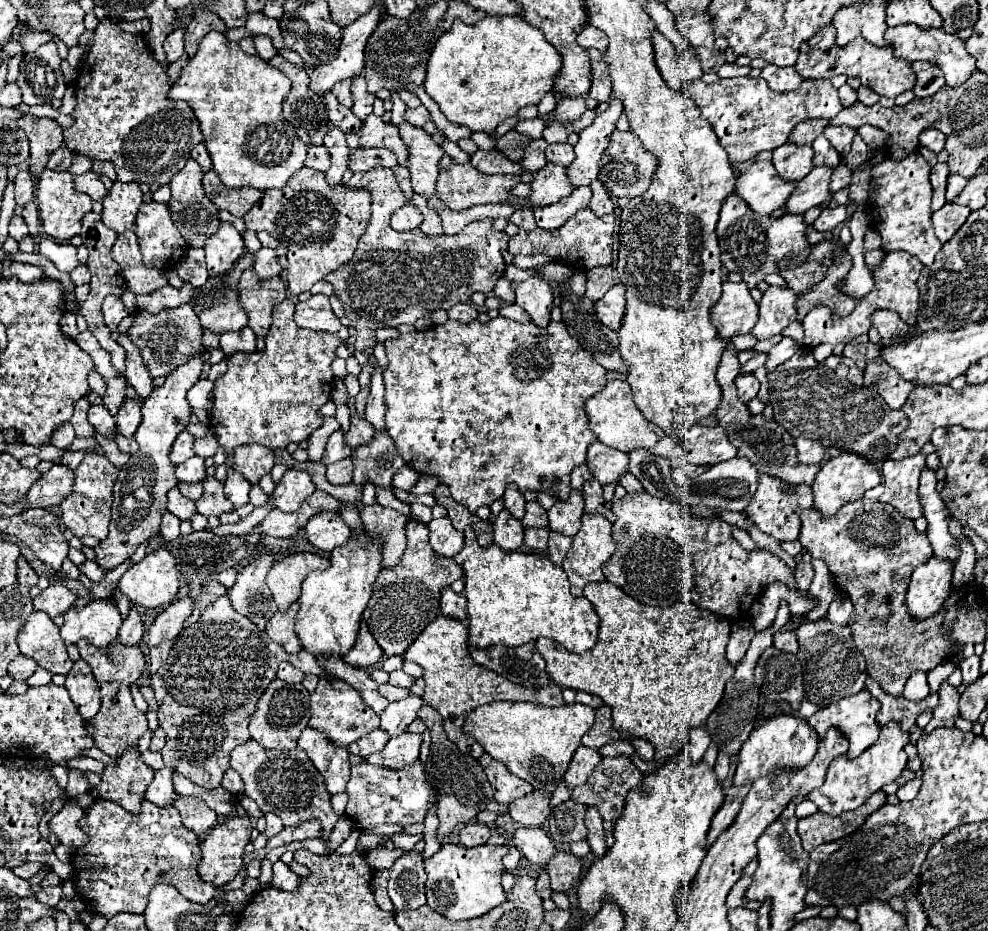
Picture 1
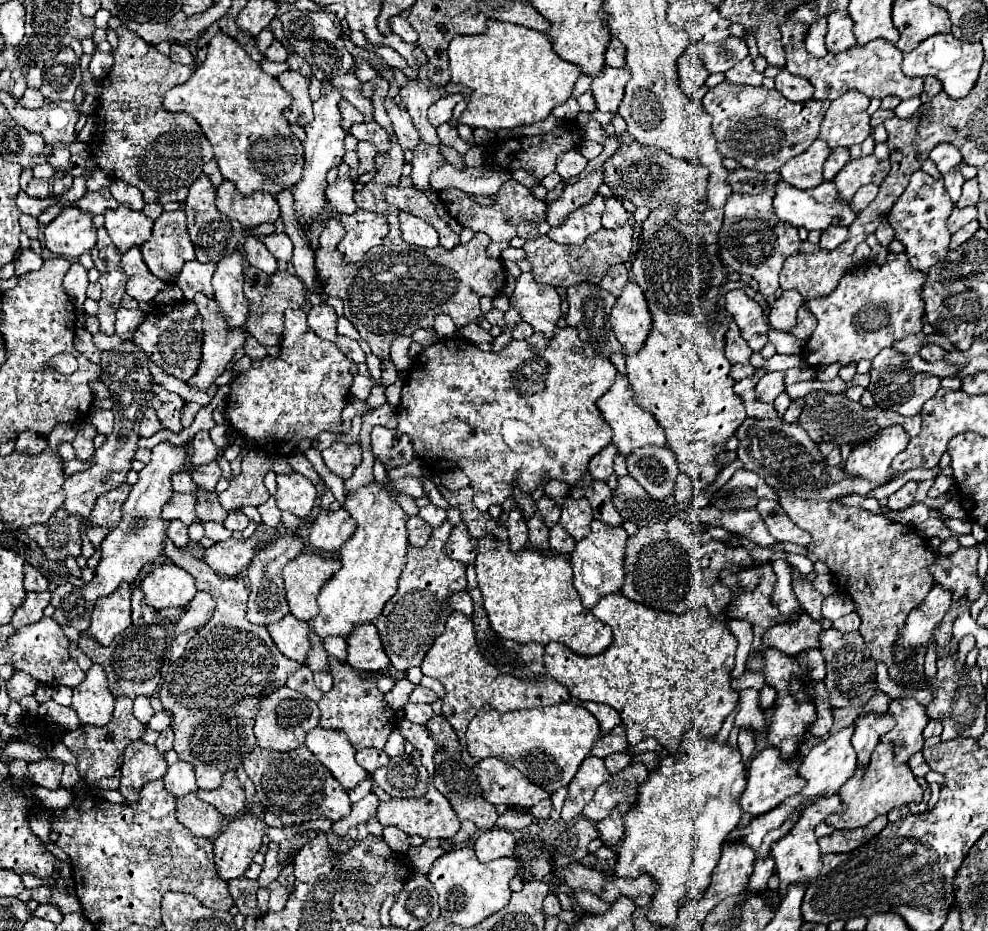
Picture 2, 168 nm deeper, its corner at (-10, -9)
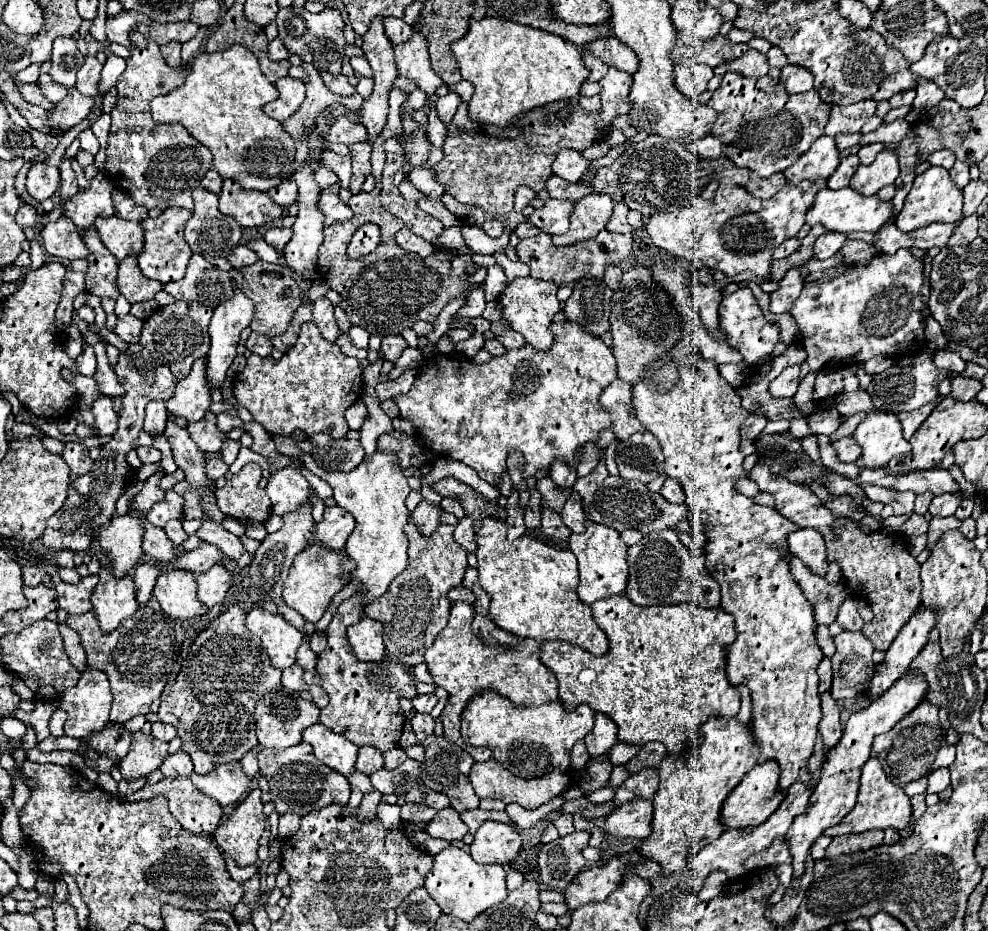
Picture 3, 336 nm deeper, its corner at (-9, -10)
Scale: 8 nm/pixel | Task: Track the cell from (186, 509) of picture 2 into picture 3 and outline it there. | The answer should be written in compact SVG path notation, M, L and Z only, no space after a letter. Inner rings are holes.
M167 490L165 498L147 514L147 522L163 528L171 518L183 518L183 498L173 490Z

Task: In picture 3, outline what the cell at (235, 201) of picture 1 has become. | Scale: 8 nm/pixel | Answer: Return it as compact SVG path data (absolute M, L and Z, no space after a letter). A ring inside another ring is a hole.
M225 180L219 194L219 210L233 216L241 228L263 226L283 216L283 208L275 204L267 192L245 190L237 180Z

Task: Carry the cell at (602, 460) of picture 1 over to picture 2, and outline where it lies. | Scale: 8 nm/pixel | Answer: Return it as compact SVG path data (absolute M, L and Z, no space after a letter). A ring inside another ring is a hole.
M610 443L598 455L592 457L592 461L590 461L592 465L588 467L588 473L592 473L594 479L606 481L614 473L614 457L616 457L616 447Z

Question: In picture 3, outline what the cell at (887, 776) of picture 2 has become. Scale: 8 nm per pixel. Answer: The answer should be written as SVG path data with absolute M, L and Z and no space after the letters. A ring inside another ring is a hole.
M869 758L863 766L855 808L839 824L827 828L823 834L835 838L835 836L843 836L843 834L861 834L861 832L869 832L869 830L887 830L887 828L903 830L909 826L909 822L911 822L909 796L899 786L889 782L885 772L881 770L881 762L877 758Z

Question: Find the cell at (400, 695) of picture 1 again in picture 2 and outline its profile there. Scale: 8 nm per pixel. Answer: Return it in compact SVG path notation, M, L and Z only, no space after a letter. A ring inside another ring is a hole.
M406 703L402 711L404 711L404 715L406 715L408 721L420 723L420 725L424 725L434 715L432 707L426 705L426 703Z

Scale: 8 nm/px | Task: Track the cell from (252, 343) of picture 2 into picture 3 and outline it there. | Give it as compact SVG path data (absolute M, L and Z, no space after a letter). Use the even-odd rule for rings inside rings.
M251 332L251 336L247 338L245 346L247 346L249 352L259 354L259 356L269 356L271 350L273 350L273 342L271 342L271 338L267 338L267 336L259 334L259 332Z

